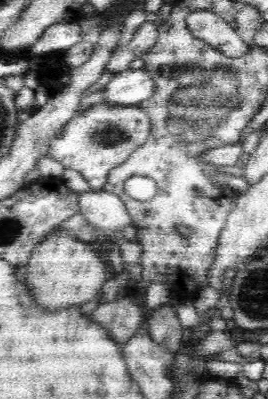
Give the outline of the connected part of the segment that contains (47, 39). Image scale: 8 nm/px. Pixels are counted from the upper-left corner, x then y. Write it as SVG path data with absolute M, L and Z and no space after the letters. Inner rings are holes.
M78 22L55 23L45 29L35 43L29 45L28 54L25 55L41 56L41 53L61 53L79 41L81 41L81 26Z

